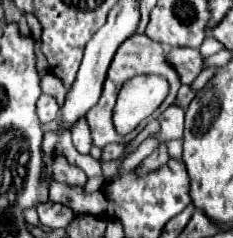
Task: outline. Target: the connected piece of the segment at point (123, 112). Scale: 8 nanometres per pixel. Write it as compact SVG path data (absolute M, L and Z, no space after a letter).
M138 75L138 77L128 79L122 85L116 107L114 107L114 127L116 127L116 131L120 135L126 135L132 129L136 129L136 125L142 119L150 117L160 107L160 103L166 99L166 95L168 95L168 83L160 75Z

